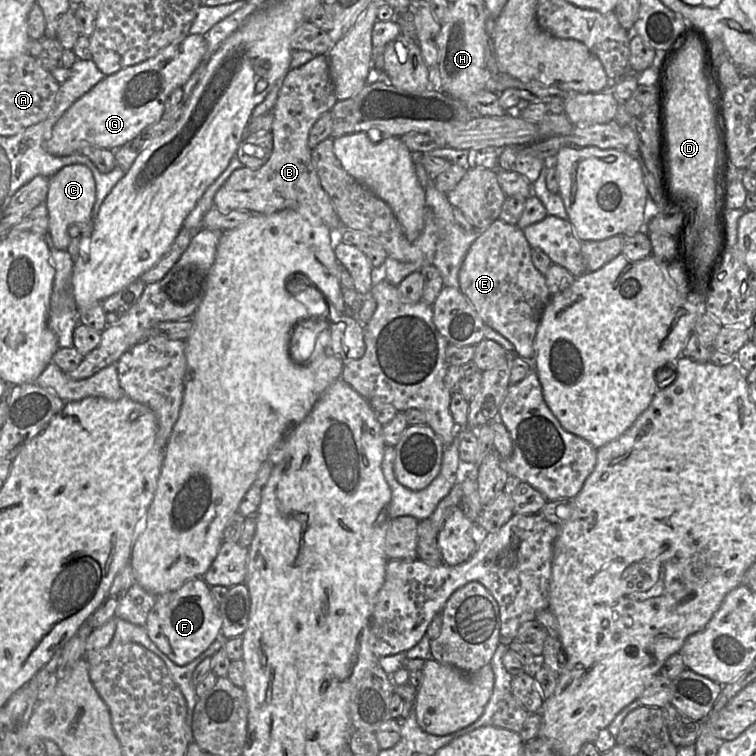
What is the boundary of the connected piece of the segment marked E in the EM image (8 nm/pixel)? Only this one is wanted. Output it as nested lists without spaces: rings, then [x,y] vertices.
[[[501,219],[495,220],[491,225],[489,225],[487,228],[485,228],[479,236],[474,240],[474,242],[471,244],[464,261],[462,263],[462,266],[459,270],[458,274],[458,281],[459,281],[459,289],[464,294],[464,296],[467,298],[467,300],[470,302],[470,304],[473,306],[475,311],[478,313],[478,315],[481,317],[483,323],[501,334],[503,337],[505,337],[512,345],[514,346],[514,354],[516,356],[519,356],[525,361],[532,361],[533,366],[533,358],[535,354],[535,337],[536,333],[541,321],[542,314],[544,312],[544,309],[548,303],[548,301],[551,298],[551,294],[549,292],[549,289],[546,285],[545,276],[541,274],[533,265],[532,258],[531,258],[531,247],[528,244],[524,232],[522,229],[520,229],[517,225],[510,225],[502,221]]]

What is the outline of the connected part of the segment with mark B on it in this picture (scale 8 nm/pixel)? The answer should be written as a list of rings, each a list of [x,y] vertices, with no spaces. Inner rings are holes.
[[[326,55],[315,56],[299,68],[290,69],[284,76],[272,110],[274,145],[269,160],[259,169],[242,167],[235,170],[216,192],[213,206],[222,213],[242,210],[252,214],[271,214],[293,209],[307,218],[319,218],[332,231],[341,231],[344,227],[321,185],[308,146],[312,127],[337,101]]]

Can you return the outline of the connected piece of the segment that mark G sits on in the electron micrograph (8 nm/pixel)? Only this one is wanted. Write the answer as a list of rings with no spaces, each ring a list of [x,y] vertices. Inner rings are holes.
[[[189,34],[181,40],[165,46],[153,57],[105,76],[77,99],[57,120],[49,138],[43,144],[44,149],[54,156],[68,156],[78,153],[87,146],[116,150],[128,145],[143,129],[162,118],[168,97],[175,88],[181,87],[187,82],[202,61],[206,50],[207,43],[203,35]]]

